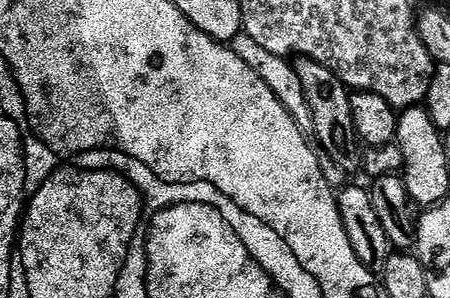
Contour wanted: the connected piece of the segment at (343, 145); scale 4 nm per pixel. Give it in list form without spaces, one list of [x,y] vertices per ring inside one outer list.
[[[297,58],[294,66],[298,81],[302,81],[302,90],[306,92],[306,101],[314,113],[314,133],[320,142],[319,150],[334,157],[334,165],[338,165],[338,169],[342,169],[345,176],[359,176],[364,165],[364,151],[356,136],[354,113],[350,109],[353,92],[337,77],[335,71],[318,61]]]

